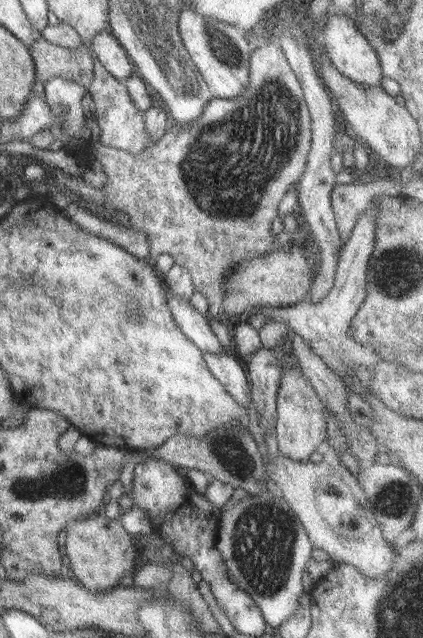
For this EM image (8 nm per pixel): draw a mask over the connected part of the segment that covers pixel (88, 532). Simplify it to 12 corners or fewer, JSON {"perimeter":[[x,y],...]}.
{"perimeter":[[118,518],[67,524],[65,555],[99,594],[133,573],[135,537]]}

